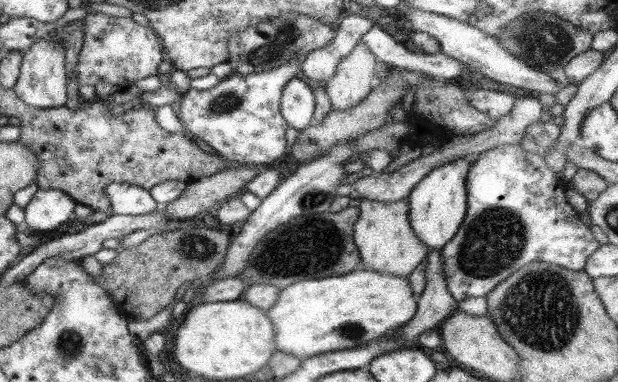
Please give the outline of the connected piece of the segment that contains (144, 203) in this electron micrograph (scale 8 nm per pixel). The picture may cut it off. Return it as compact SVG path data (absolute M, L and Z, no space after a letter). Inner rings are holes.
M128 183L109 184L105 195L114 215L147 215L158 210L149 190Z

